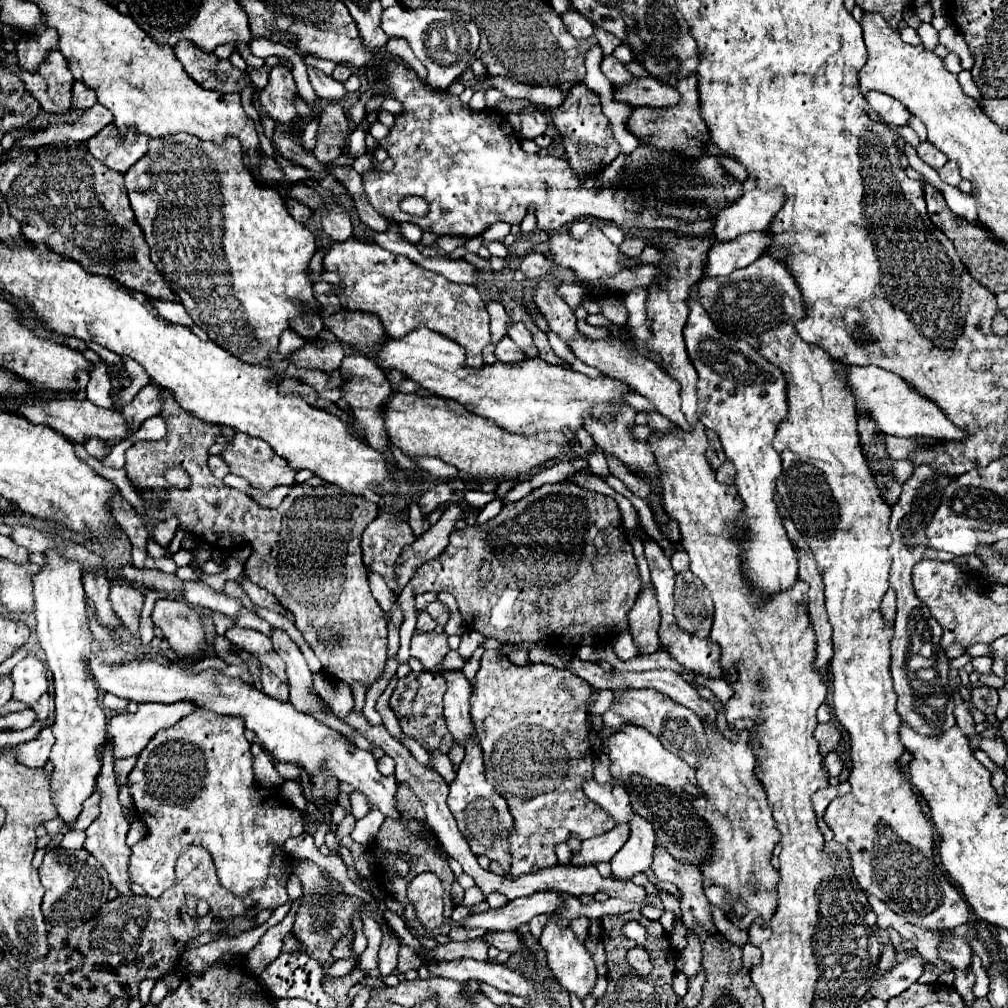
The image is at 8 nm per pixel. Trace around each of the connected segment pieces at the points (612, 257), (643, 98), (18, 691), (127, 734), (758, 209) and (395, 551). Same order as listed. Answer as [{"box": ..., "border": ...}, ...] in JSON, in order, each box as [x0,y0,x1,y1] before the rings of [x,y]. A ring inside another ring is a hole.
[{"box":[548,225,624,281],"border":[[[592,225],[590,233],[584,239],[572,239],[568,229],[560,229],[548,241],[548,253],[556,265],[572,267],[572,271],[576,271],[576,275],[580,275],[580,279],[586,279],[586,281],[598,281],[602,277],[614,275],[616,271],[624,269],[622,265],[618,265],[618,247],[610,243],[596,225]]]},{"box":[612,77,678,107],"border":[[[638,77],[624,85],[612,87],[612,101],[630,103],[634,107],[650,105],[650,107],[666,107],[678,101],[678,91],[668,87],[668,83],[660,83],[654,77]]]},{"box":[12,655,48,707],"border":[[[28,655],[12,669],[14,699],[32,707],[42,693],[48,691],[48,675],[44,663],[36,655]]]},{"box":[96,703,196,761],"border":[[[144,703],[144,705],[138,707],[136,713],[120,713],[120,715],[114,715],[106,723],[106,741],[104,741],[102,747],[98,747],[96,755],[102,761],[104,749],[112,743],[112,755],[114,755],[114,759],[138,757],[140,751],[144,751],[144,747],[148,745],[148,741],[156,735],[156,731],[160,731],[164,727],[172,727],[178,719],[182,719],[184,715],[188,715],[194,709],[196,707],[192,707],[192,703],[172,703],[172,705],[164,705],[164,703]]]},{"box":[712,189,784,241],"border":[[[780,189],[746,191],[734,205],[718,211],[712,229],[716,241],[730,241],[750,231],[766,231],[782,203],[784,195]]]},{"box":[362,513,416,587],"border":[[[392,513],[378,515],[362,535],[364,565],[368,571],[382,575],[388,587],[394,587],[394,563],[402,547],[416,541],[408,523],[394,523]]]}]

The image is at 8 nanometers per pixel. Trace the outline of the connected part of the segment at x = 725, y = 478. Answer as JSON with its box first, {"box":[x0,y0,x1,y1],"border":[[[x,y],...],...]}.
{"box":[716,461,736,485],"border":[[[726,461],[724,465],[720,465],[720,469],[716,471],[716,479],[722,481],[722,483],[726,483],[726,485],[734,483],[734,475],[736,475],[736,471],[734,471],[734,467],[732,467],[730,461]]]}

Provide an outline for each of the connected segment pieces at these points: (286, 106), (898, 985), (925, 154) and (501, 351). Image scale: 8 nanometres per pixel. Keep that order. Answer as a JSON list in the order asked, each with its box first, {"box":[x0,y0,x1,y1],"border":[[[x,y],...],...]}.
[{"box":[262,65,298,123],"border":[[[277,65],[269,74],[269,82],[262,89],[262,113],[278,123],[292,123],[298,119],[294,109],[296,83],[288,67]]]},{"box":[870,955,926,1001],"border":[[[908,955],[900,963],[896,963],[890,971],[876,975],[870,981],[870,995],[878,997],[882,1001],[888,1001],[892,997],[898,997],[904,993],[912,983],[918,981],[918,977],[924,973],[926,961],[918,955]]]},{"box":[916,141,948,169],"border":[[[928,141],[920,143],[920,145],[916,147],[916,153],[918,153],[918,157],[920,157],[922,161],[926,161],[926,163],[928,163],[930,167],[934,167],[934,169],[940,169],[940,167],[948,161],[948,157],[946,157],[940,149],[932,147],[932,143],[928,143]]]},{"box":[494,337,526,363],"border":[[[504,337],[498,345],[496,345],[496,351],[494,351],[496,359],[502,361],[502,363],[518,363],[518,361],[524,361],[526,355],[516,347],[516,343],[510,339],[510,337]]]}]

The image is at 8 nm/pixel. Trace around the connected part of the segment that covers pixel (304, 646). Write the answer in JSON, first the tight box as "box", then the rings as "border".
{"box":[258,608,320,671],"border":[[[258,608],[258,616],[266,620],[273,627],[278,627],[288,634],[288,636],[300,647],[300,651],[306,659],[312,671],[320,671],[320,661],[314,655],[314,651],[310,649],[310,645],[302,637],[302,634],[296,628],[294,622],[287,616],[280,615],[279,613],[268,611],[265,608]]]}

